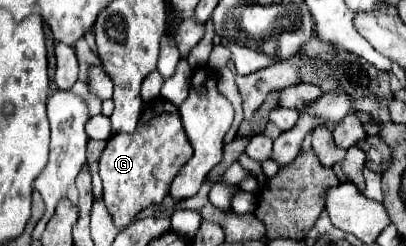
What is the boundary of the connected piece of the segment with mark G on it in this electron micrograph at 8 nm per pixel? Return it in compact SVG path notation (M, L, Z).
M165 98L145 104L133 134L113 134L99 160L103 178L103 202L117 228L129 226L137 214L149 206L157 206L169 194L171 182L181 166L193 156L193 148L181 124L179 110Z

